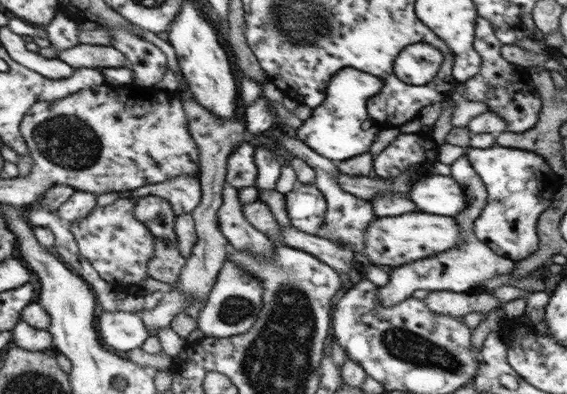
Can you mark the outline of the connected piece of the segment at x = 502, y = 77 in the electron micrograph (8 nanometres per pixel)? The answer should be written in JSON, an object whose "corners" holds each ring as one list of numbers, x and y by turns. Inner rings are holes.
{"corners":[[478,18,475,23,473,48,481,57,480,71,474,77,469,77,463,82,465,97,473,102,483,101,487,105,487,109,497,113,506,122,506,131,524,133,536,125,543,103,526,68,515,67,514,64,506,61,501,56,501,45,492,24],[489,89,495,93,494,97,487,97]]}

